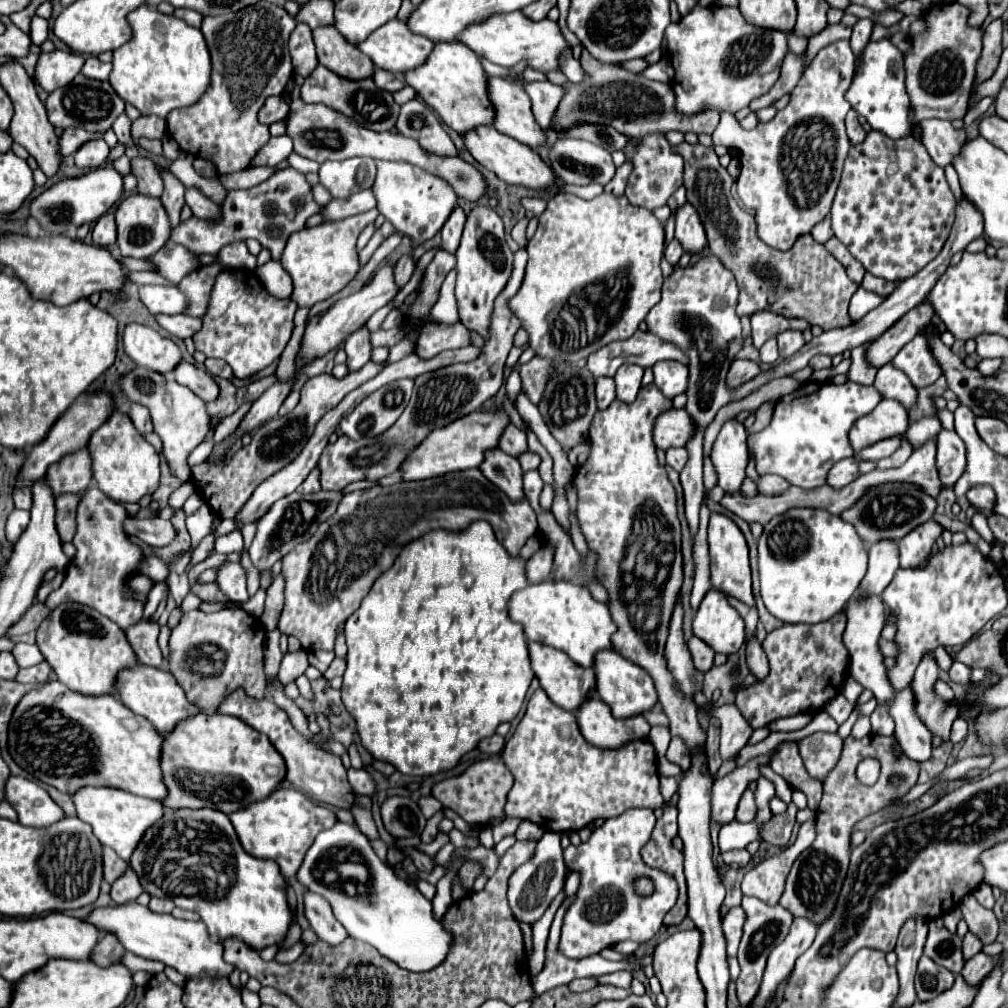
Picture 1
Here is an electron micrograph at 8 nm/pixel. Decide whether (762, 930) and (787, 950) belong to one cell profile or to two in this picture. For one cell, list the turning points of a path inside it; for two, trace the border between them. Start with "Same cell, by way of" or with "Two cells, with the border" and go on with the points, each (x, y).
Two cells, with the border (753, 1004), (762, 984), (768, 957), (772, 949), (777, 947), (786, 938), (794, 917)

